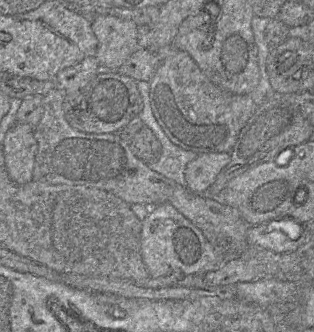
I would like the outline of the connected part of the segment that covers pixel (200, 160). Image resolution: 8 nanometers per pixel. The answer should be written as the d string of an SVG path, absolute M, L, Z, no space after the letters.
M230 153L198 154L185 168L186 188L194 194L204 194L230 159Z

